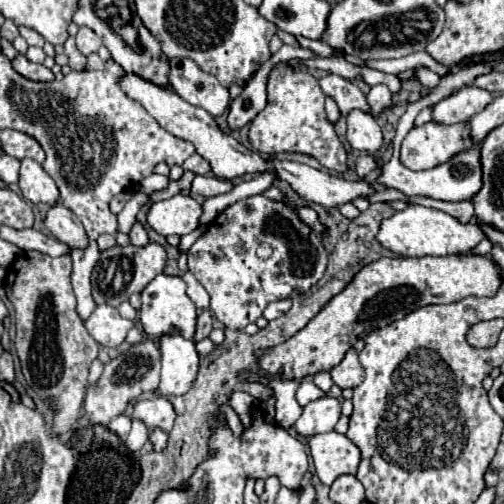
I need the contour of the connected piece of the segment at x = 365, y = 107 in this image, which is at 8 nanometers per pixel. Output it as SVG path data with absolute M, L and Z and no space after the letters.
M326 75L320 79L320 87L326 95L334 97L342 117L346 117L354 109L370 113L370 105L366 101L366 95L360 91L358 85L350 83L348 79L344 79L340 75Z

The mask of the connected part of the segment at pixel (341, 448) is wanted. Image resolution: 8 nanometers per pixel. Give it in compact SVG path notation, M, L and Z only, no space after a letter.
M336 431L310 437L310 453L316 465L316 473L324 485L332 485L336 477L344 473L356 473L360 463L358 447Z

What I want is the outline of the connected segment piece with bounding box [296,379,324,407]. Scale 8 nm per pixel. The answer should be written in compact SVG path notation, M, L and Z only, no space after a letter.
M306 379L306 381L300 383L300 387L298 387L298 391L296 391L296 401L304 407L304 405L308 405L310 401L320 399L322 395L324 395L324 391L320 391L310 379Z

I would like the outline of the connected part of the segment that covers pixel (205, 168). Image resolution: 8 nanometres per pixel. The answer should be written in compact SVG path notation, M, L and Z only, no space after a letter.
M194 153L192 157L188 157L188 159L182 163L182 169L184 169L184 171L192 171L194 175L208 175L208 173L210 173L210 163L204 161L198 153Z

